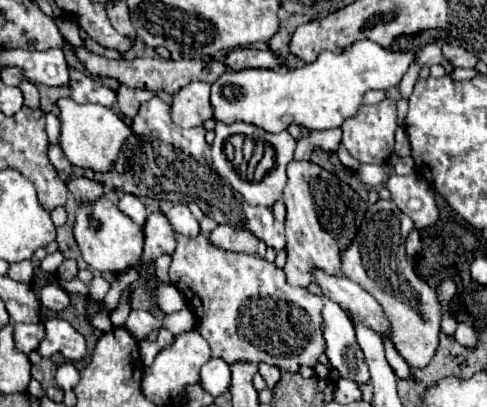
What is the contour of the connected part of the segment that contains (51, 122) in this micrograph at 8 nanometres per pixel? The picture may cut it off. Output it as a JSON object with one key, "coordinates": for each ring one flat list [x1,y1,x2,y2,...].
{"coordinates":[[44,112,46,119,46,131,50,144,58,143,60,136,60,122,53,113]]}

